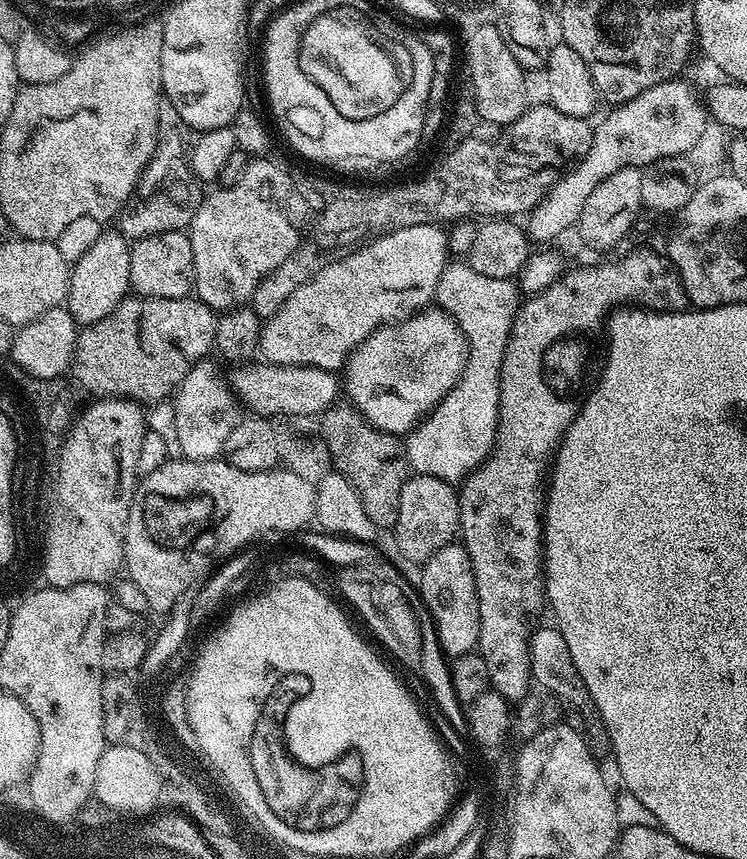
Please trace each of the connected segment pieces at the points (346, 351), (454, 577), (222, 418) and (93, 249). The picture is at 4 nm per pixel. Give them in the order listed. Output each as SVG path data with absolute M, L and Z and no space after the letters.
M439 224L406 226L376 240L369 240L357 252L318 270L314 278L299 284L290 298L286 298L282 310L278 310L278 314L263 325L259 355L269 364L306 366L339 373L351 359L352 353L360 344L366 343L377 329L401 324L416 313L425 311L435 301L438 280L450 260L448 235Z
M450 543L423 561L418 591L423 604L430 610L440 649L444 651L445 657L461 656L479 645L478 590L470 554L464 549L463 543Z
M212 358L199 360L174 393L180 456L185 460L214 460L223 453L226 438L242 419L242 405L237 393L224 381Z
M119 231L104 232L84 253L81 254L70 268L68 278L68 298L66 307L76 319L77 325L83 326L102 322L108 314L129 295L130 282L130 254L129 241L120 235Z

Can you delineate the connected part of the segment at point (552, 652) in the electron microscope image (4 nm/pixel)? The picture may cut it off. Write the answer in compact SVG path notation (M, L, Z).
M549 626L549 628L537 627L529 640L528 654L531 662L532 679L535 685L542 686L558 699L578 710L582 722L580 726L589 750L598 760L604 759L604 756L607 757L611 753L611 744L605 720L599 714L593 699L590 698L590 692L586 689L582 676L578 674L577 667L574 666L570 650L567 649L566 640L562 638L559 629L552 626Z

